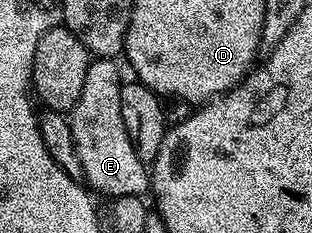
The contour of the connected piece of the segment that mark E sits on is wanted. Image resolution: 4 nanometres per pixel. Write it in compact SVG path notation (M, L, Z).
M96 59L89 64L82 95L78 95L68 117L70 131L74 133L74 151L78 151L78 160L82 162L83 184L93 194L101 193L109 199L126 195L139 197L150 189L149 170L145 161L138 159L130 143L130 135L122 123L122 76L116 63L112 59Z

